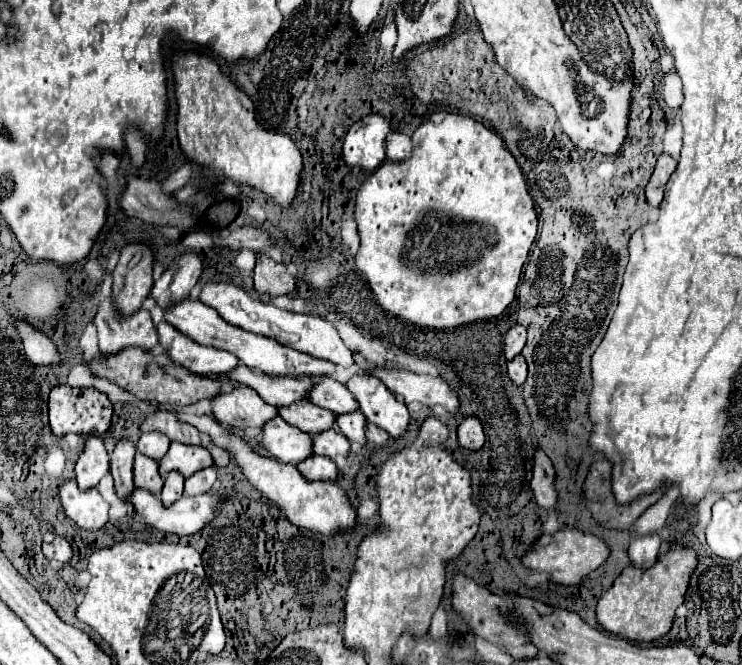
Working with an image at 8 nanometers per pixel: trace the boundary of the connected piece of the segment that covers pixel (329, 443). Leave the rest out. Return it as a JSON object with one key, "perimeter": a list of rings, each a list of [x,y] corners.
{"perimeter":[[[320,431],[316,435],[312,435],[312,453],[314,455],[326,455],[330,459],[334,459],[336,455],[348,455],[350,451],[350,441],[346,437],[342,437],[342,433],[338,431]]]}

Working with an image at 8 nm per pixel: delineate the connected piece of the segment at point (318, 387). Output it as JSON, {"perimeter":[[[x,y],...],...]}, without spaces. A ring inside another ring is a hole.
{"perimeter":[[[322,377],[312,385],[308,401],[332,413],[352,413],[358,409],[358,403],[354,401],[354,397],[350,397],[350,391],[330,377]]]}

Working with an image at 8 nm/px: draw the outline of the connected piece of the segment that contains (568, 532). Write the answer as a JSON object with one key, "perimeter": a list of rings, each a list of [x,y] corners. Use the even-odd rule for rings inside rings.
{"perimeter":[[[562,529],[554,535],[542,535],[532,547],[532,551],[528,551],[528,555],[524,557],[524,565],[534,571],[550,573],[552,581],[556,583],[580,585],[608,557],[610,557],[610,547],[602,541],[602,537],[596,537],[586,531],[578,531],[578,529]]]}

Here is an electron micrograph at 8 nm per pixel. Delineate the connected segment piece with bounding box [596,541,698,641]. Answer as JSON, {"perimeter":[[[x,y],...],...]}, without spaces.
{"perimeter":[[[674,541],[664,555],[658,555],[654,567],[640,569],[628,565],[614,581],[614,585],[600,597],[596,607],[598,623],[608,633],[630,641],[654,641],[666,635],[672,627],[676,607],[684,603],[688,581],[696,565],[698,565],[698,555],[694,553],[694,549],[678,545]]]}

